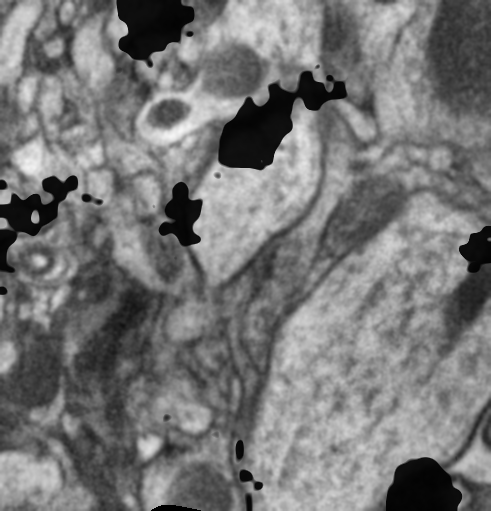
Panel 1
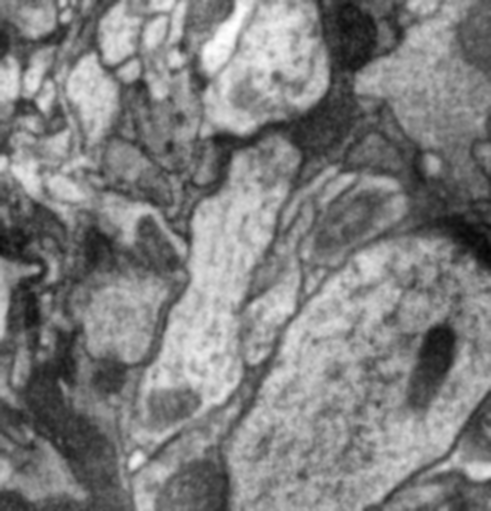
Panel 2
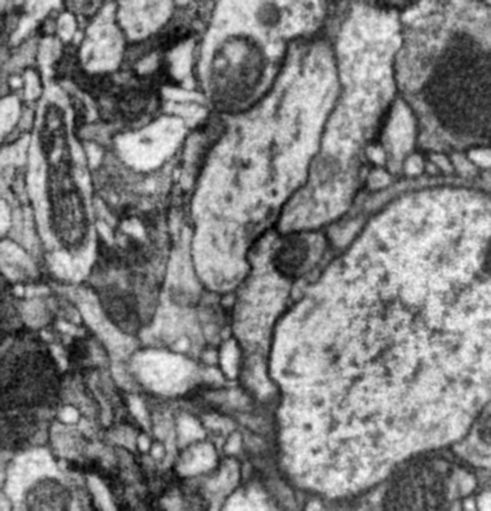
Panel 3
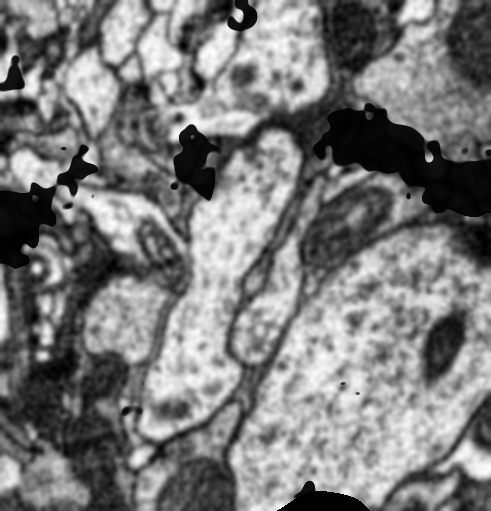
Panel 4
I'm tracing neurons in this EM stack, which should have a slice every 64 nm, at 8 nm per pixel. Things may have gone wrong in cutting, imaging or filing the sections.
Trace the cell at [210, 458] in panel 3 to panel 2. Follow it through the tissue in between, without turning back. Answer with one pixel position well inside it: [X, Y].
[199, 367]

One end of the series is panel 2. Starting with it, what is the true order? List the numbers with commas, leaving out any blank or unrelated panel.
2, 4, 1, 3

